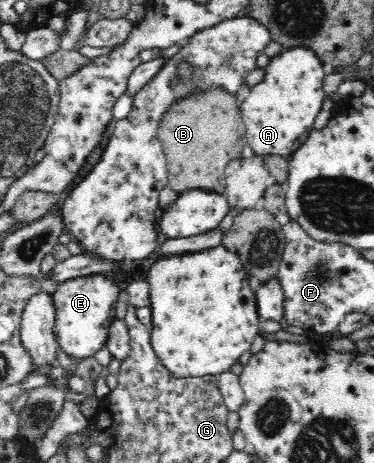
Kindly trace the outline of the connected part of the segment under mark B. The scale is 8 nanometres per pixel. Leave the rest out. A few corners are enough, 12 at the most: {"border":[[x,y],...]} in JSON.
{"border":[[223,89],[176,103],[158,135],[168,187],[223,194],[246,127]]}

